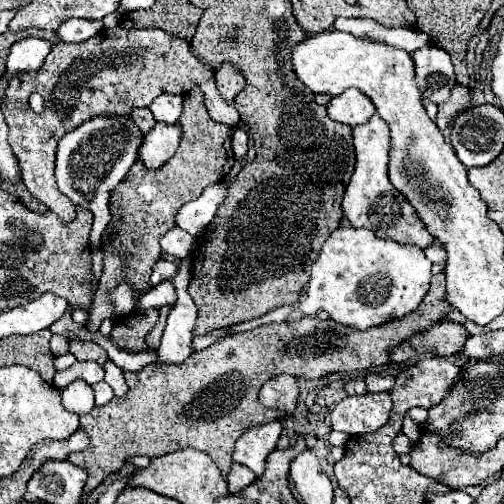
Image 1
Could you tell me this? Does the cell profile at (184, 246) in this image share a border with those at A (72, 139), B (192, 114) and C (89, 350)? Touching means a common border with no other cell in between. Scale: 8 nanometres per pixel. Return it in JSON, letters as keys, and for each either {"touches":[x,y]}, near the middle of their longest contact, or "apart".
{"A":"apart","B":{"touches":[161,237]},"C":"apart"}

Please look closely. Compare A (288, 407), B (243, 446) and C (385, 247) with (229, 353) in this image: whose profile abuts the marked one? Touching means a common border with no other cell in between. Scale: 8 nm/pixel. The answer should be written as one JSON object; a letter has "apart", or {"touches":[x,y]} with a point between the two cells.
{"A":{"touches":[267,381]},"B":{"touches":[248,429]},"C":{"touches":[386,321]}}

